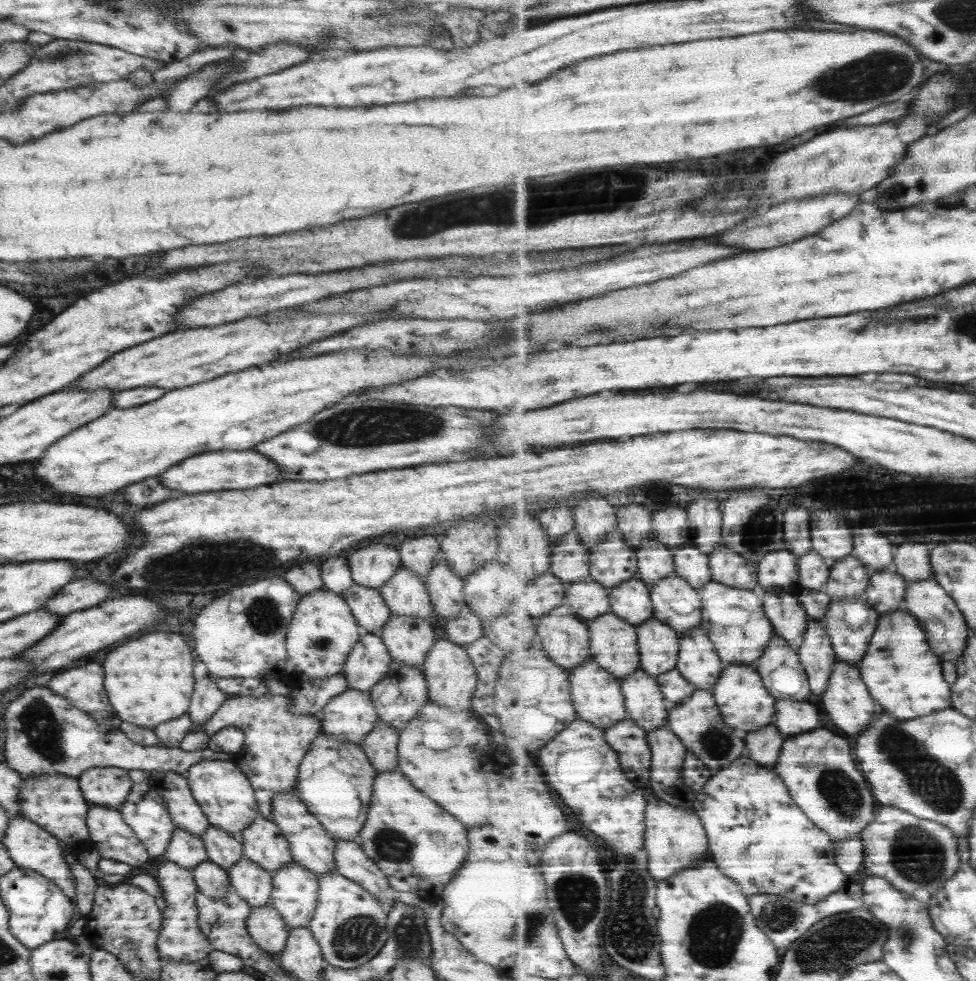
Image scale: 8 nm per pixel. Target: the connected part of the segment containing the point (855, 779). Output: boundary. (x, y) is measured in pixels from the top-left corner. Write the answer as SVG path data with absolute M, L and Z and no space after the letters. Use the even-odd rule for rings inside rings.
M821 726L818 729L811 730L798 736L790 736L785 742L778 766L777 772L785 779L793 797L797 799L797 804L814 820L814 823L822 830L830 832L834 836L834 844L844 843L852 837L861 837L862 833L876 821L876 796L872 794L870 788L871 782L866 780L863 770L858 768L859 760L854 756L855 740L846 740L844 734L832 732L828 728ZM808 748L822 748L822 762L826 758L826 766L830 768L830 774L812 774L806 756Z

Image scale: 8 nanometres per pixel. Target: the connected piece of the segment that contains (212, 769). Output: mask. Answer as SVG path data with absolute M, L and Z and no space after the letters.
M231 758L199 760L187 770L185 775L191 793L202 808L202 813L206 816L209 825L216 826L234 837L239 837L246 826L250 826L250 823L259 816L254 789L248 777Z

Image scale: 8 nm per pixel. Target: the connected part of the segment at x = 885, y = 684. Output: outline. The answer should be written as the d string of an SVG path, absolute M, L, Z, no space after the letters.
M906 608L882 616L868 654L860 665L880 709L912 720L953 706L953 684L944 678L943 660L933 650L924 623Z

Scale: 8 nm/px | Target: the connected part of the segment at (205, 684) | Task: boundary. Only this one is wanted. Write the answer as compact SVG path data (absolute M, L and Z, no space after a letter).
M208 675L194 683L192 702L187 712L191 724L203 724L203 722L206 722L229 697L218 688L215 680L216 678Z

